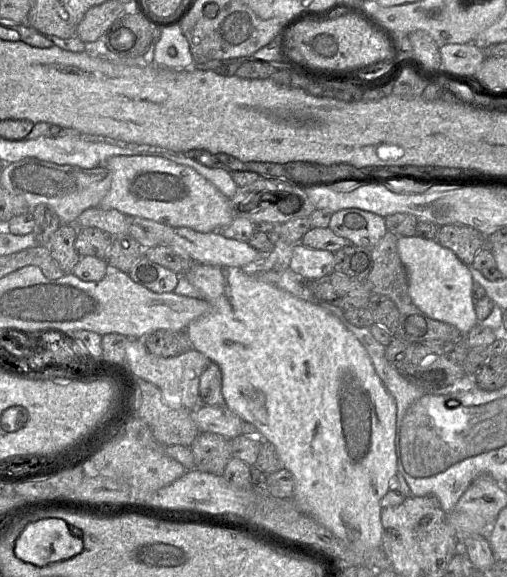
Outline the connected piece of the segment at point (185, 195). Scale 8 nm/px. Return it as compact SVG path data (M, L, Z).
M156 155L113 156L104 166L111 173L112 182L109 192L98 205L101 209L115 209L126 215L150 219L173 228L188 227L201 233L220 231L234 219L230 199L191 167Z

